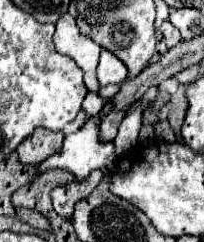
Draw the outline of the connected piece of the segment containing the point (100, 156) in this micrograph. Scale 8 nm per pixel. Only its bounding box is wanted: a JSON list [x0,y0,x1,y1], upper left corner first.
[38,99,116,181]

